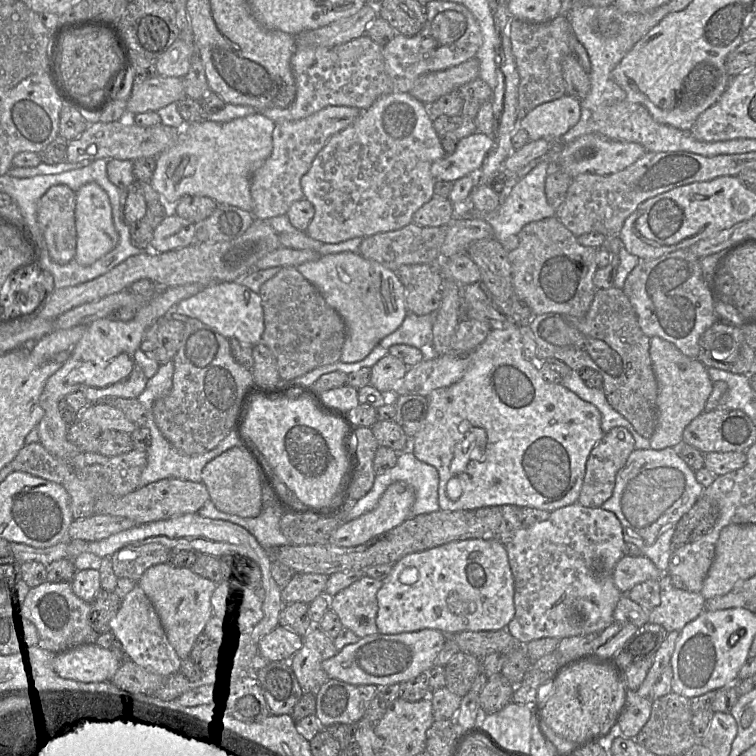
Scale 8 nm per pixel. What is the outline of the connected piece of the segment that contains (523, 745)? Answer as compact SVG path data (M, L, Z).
M511 701L495 713L482 715L479 725L502 746L511 750L530 752L533 727L530 705Z

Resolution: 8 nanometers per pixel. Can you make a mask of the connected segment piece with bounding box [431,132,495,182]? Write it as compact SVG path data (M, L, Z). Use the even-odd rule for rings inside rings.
M480 132L462 138L452 154L432 164L431 174L436 181L454 182L479 170L494 144L492 136Z

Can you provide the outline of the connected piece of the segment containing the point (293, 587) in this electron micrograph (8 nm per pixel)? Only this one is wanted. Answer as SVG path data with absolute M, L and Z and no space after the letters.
M295 573L290 582L281 589L284 604L295 602L310 604L324 593L328 577L322 574Z

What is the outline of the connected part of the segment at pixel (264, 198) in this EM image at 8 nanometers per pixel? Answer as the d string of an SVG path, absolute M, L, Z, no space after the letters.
M328 106L304 119L275 124L272 152L254 172L250 182L253 200L251 213L255 220L287 215L291 205L304 198L301 178L310 169L316 155L333 135L353 124L361 113L356 107Z

